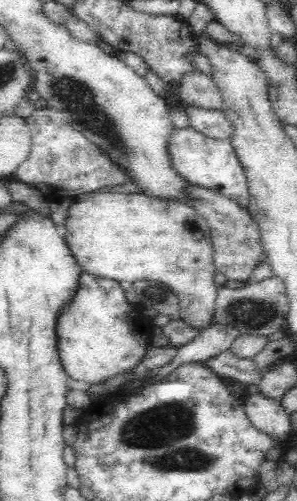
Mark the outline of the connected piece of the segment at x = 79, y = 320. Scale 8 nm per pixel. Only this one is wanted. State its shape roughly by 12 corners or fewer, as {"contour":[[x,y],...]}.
{"contour":[[79,271],[54,318],[67,376],[139,363],[149,332],[125,282]]}

